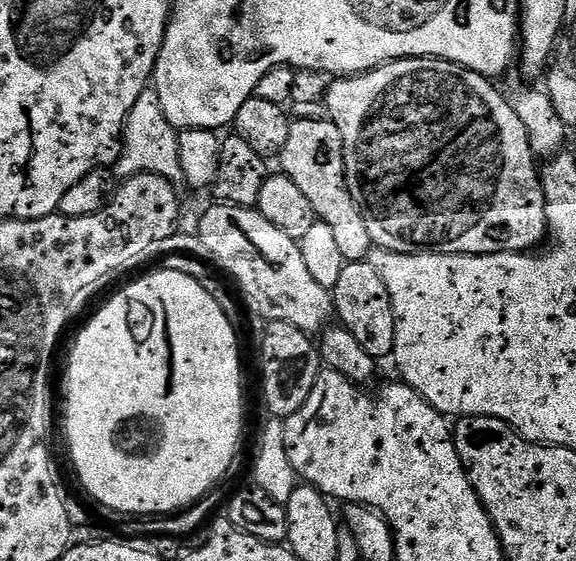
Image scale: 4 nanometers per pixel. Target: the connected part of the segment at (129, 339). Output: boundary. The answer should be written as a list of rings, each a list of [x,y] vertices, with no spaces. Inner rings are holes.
[[[164,267],[158,268],[158,273],[149,273],[146,277],[141,277],[138,281],[130,283],[126,289],[121,289],[89,322],[85,325],[85,330],[77,337],[77,342],[73,345],[73,350],[69,353],[69,370],[65,373],[65,437],[69,440],[69,457],[73,460],[73,469],[77,472],[77,477],[81,480],[81,485],[98,501],[101,505],[106,505],[113,513],[173,513],[181,509],[184,505],[189,505],[193,501],[198,501],[208,489],[214,488],[217,481],[233,465],[233,456],[237,453],[237,444],[241,441],[241,420],[245,417],[245,401],[241,398],[241,353],[237,350],[237,333],[234,322],[230,321],[215,303],[215,299],[205,288],[195,279],[183,275],[179,271],[171,271]]]

